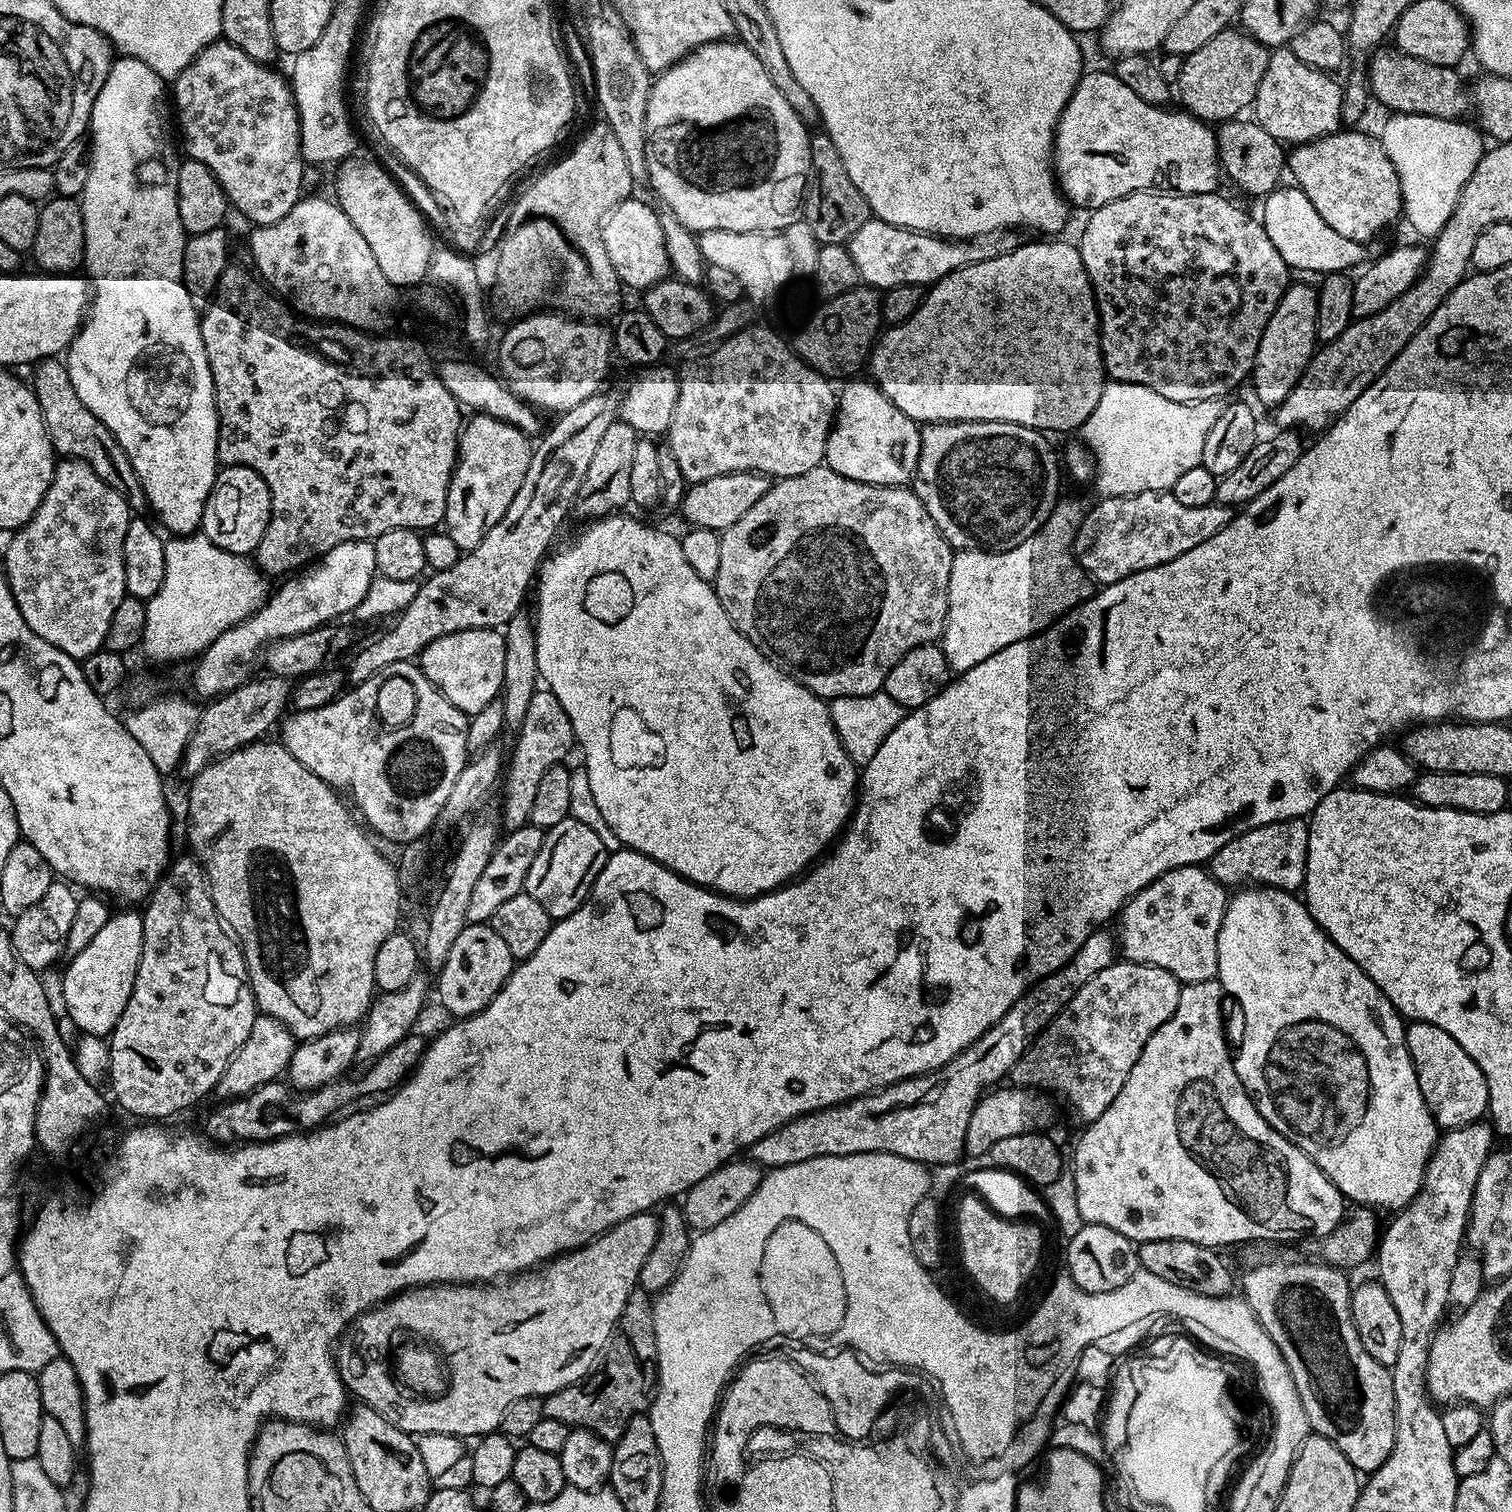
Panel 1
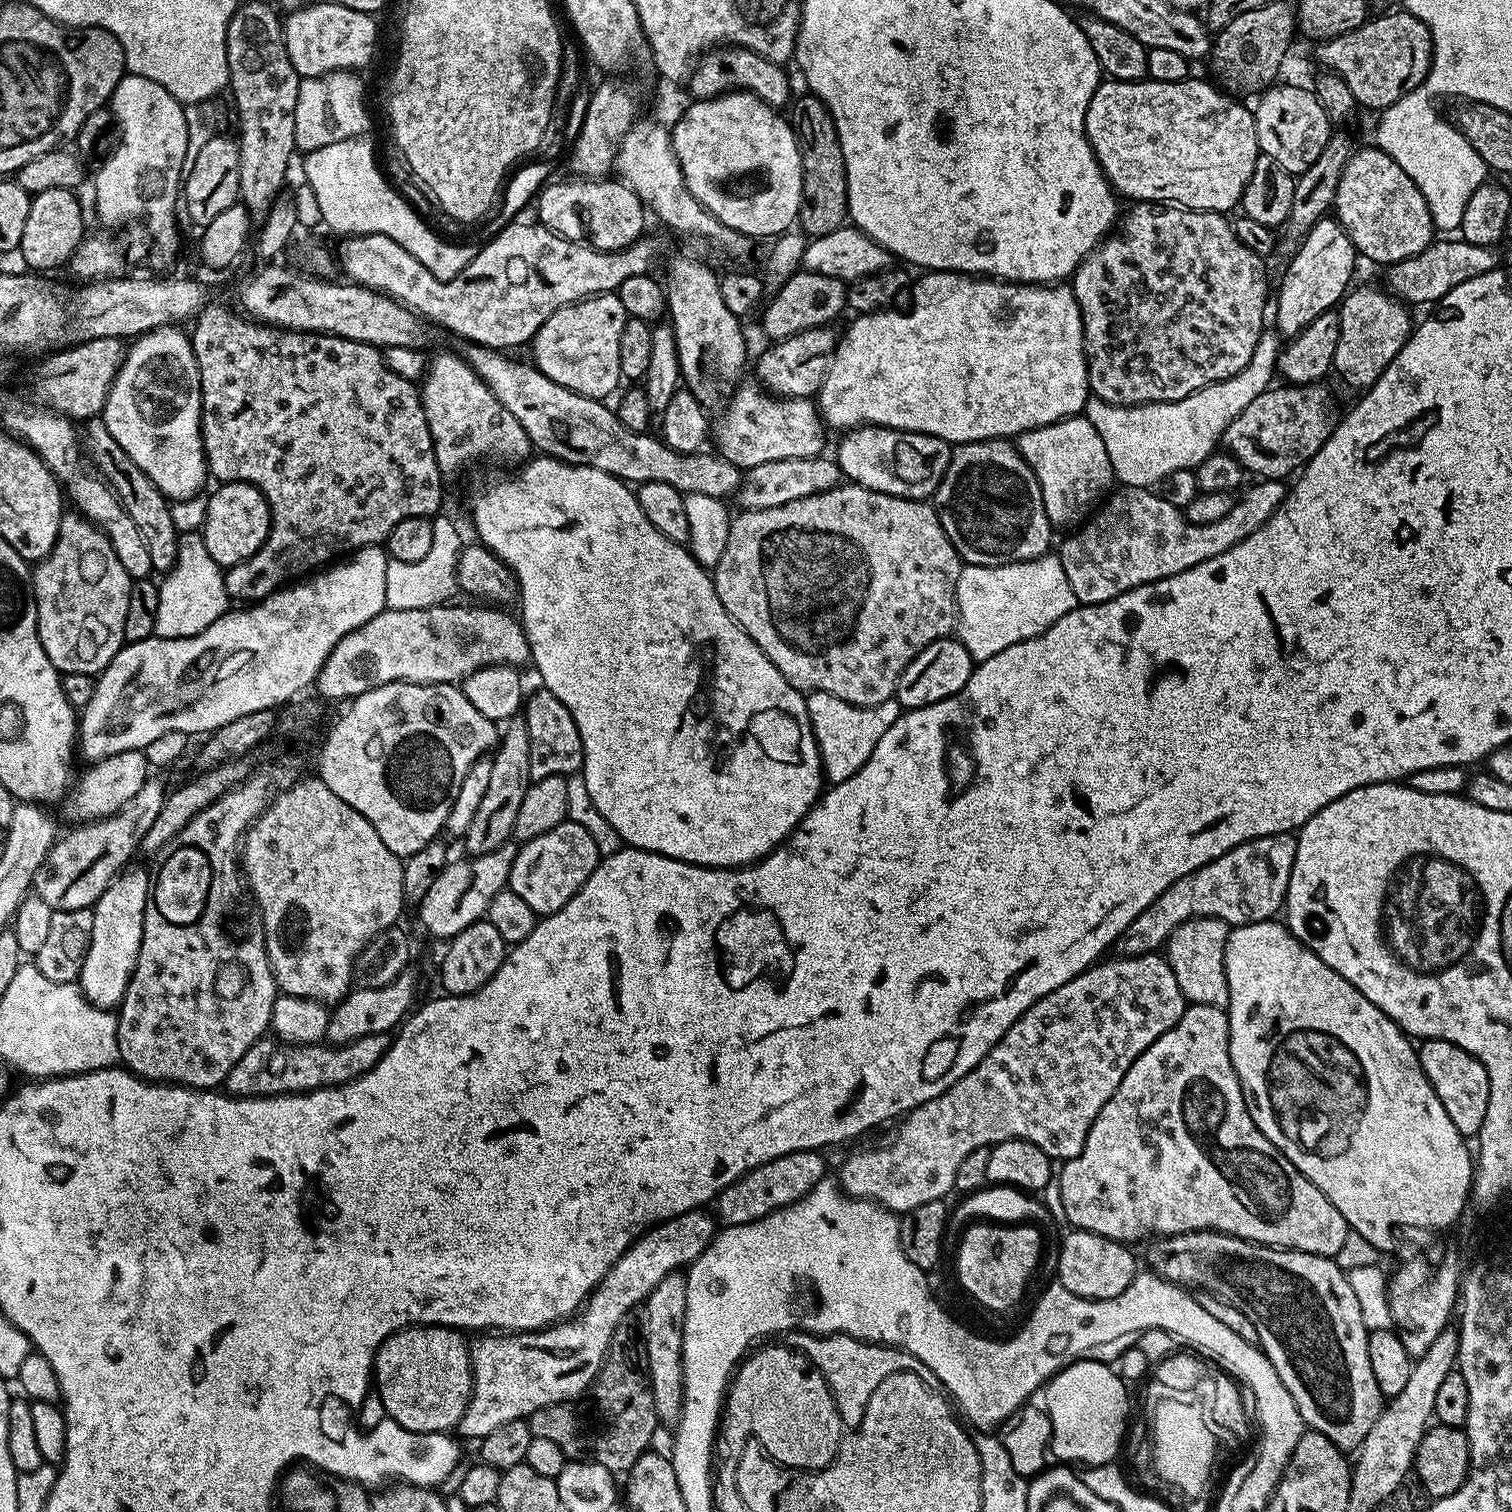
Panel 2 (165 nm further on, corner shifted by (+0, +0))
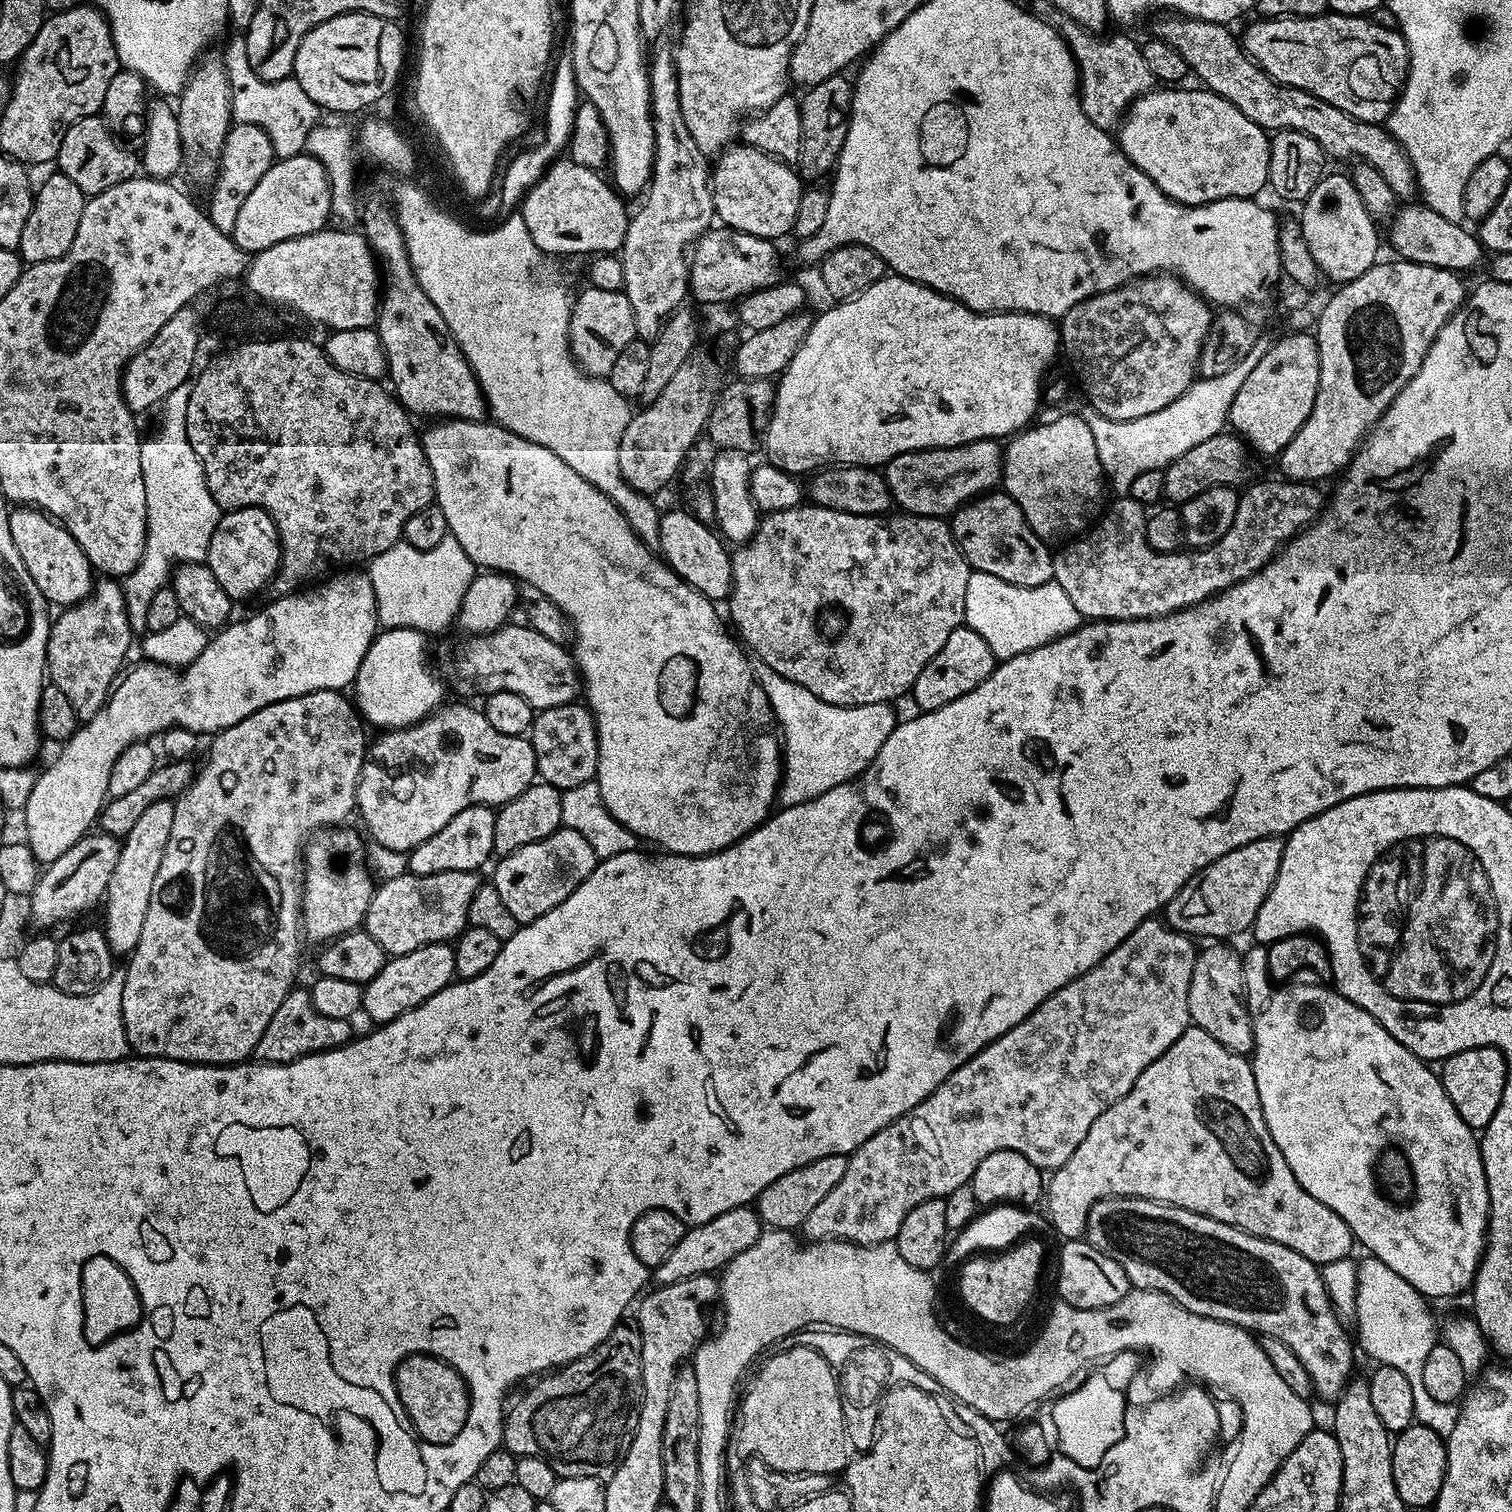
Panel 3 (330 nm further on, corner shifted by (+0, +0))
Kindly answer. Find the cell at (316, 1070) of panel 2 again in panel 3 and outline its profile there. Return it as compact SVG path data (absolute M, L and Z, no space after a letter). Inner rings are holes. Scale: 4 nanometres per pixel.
M293 987L291 992L282 998L282 1006L274 1010L274 1018L270 1018L262 1038L258 1038L254 1056L261 1064L285 1064L294 1062L303 1056L315 1052L325 1052L331 1048L341 1048L354 1039L352 1020L346 1018L326 1018L326 1014L318 1014L314 1010L311 991L307 987Z

